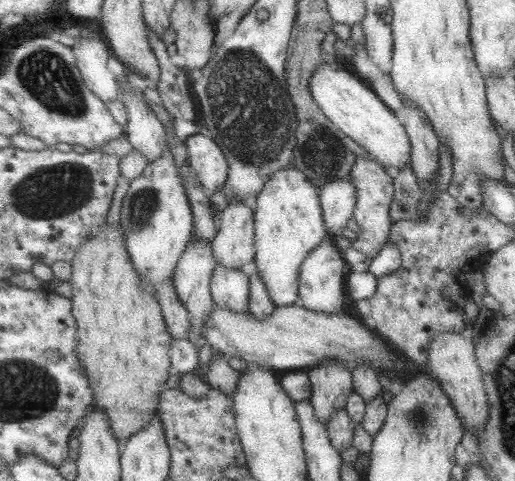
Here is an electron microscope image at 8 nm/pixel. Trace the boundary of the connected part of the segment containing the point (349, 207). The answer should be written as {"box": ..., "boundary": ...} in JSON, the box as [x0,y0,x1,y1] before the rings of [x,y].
{"box":[320,177,356,238],"boundary":[[[335,177],[320,191],[323,213],[327,219],[328,232],[332,238],[340,235],[347,227],[348,221],[353,218],[356,207],[356,188],[351,177]]]}

